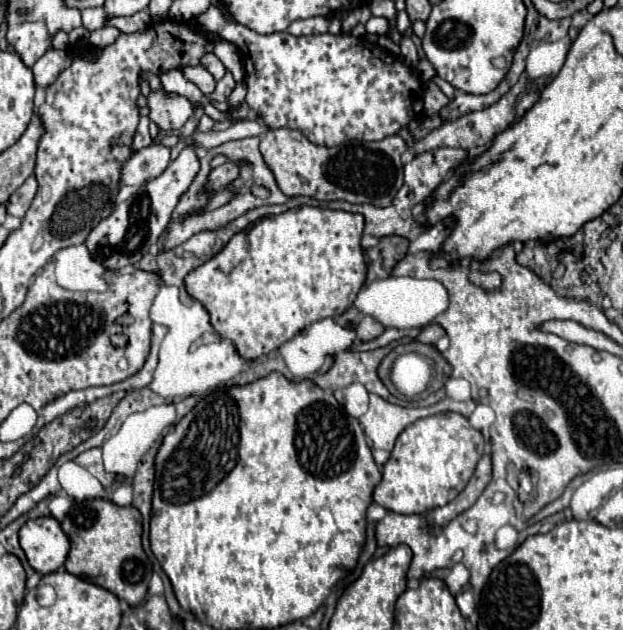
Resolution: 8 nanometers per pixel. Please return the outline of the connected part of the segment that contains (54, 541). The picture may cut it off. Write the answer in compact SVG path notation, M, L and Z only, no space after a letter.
M52 516L26 520L20 528L20 546L28 564L40 574L56 572L66 562L70 550L66 534Z

